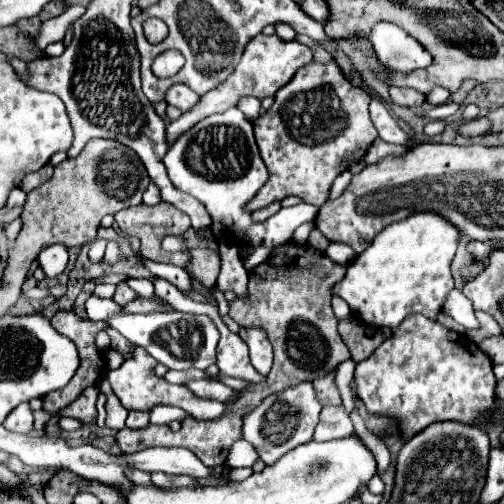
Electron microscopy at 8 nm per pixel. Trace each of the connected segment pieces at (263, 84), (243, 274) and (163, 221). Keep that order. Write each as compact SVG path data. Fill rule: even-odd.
M264 34L256 36L246 46L240 64L236 66L236 72L232 72L232 76L224 84L220 84L220 88L214 88L208 94L204 94L200 98L200 102L190 112L184 112L178 120L168 124L168 128L166 128L168 144L172 144L180 134L190 130L204 116L210 116L210 114L216 114L216 112L226 112L228 108L236 106L238 100L244 98L244 96L256 96L258 100L262 100L266 96L274 96L308 62L312 62L312 50L308 46L304 46L300 42L284 42L278 36L264 36Z
M220 242L220 256L222 256L222 270L218 276L216 286L220 290L232 290L238 296L246 296L246 284L248 284L248 270L244 268L240 256L238 256L238 246Z
M140 204L140 206L134 206L134 208L126 208L126 210L120 210L118 214L114 214L114 220L118 224L118 228L126 234L126 236L136 236L140 240L140 254L152 262L164 262L164 264L174 264L174 266L180 266L184 268L186 262L188 262L188 252L164 252L162 246L160 246L160 240L164 234L184 234L188 228L190 228L190 220L188 216L184 216L180 210L176 210L174 206L170 204L156 204L156 206L146 206L146 204Z

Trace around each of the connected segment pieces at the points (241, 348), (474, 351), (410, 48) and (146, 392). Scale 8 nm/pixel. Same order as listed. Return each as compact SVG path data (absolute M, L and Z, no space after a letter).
M220 316L214 318L216 328L220 330L220 342L218 342L218 368L222 376L232 376L232 378L242 378L248 382L262 382L264 376L254 370L250 364L250 358L246 356L246 344L244 340L230 332L228 326L220 320Z
M408 316L400 328L392 330L392 336L384 340L370 358L356 364L358 398L366 410L376 416L388 416L398 420L402 440L416 436L420 430L434 422L458 420L468 424L496 424L496 412L500 408L496 398L496 376L492 372L492 360L476 346L476 342L454 330L444 328L440 322L428 320L426 316Z
M376 24L370 34L370 44L372 56L384 68L388 66L392 70L412 72L432 64L432 56L428 54L428 50L394 24Z
M136 347L132 358L124 360L124 364L118 370L108 372L108 382L126 410L152 410L158 404L166 404L166 406L178 406L186 410L190 416L196 416L198 420L214 420L220 417L220 402L198 398L186 386L178 384L174 386L174 384L168 384L164 378L154 376L152 357L146 350L142 350L142 347Z

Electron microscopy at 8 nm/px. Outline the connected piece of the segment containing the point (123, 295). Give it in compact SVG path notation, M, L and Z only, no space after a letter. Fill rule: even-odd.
M120 282L120 284L116 286L116 294L114 294L114 300L116 300L116 304L120 304L120 306L126 306L128 302L136 300L136 292L134 292L134 290L132 290L128 284Z

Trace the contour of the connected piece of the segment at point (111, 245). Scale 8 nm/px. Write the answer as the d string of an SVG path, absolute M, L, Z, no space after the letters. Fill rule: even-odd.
M111 241L107 244L103 262L107 264L115 264L122 260L120 248L117 243Z

